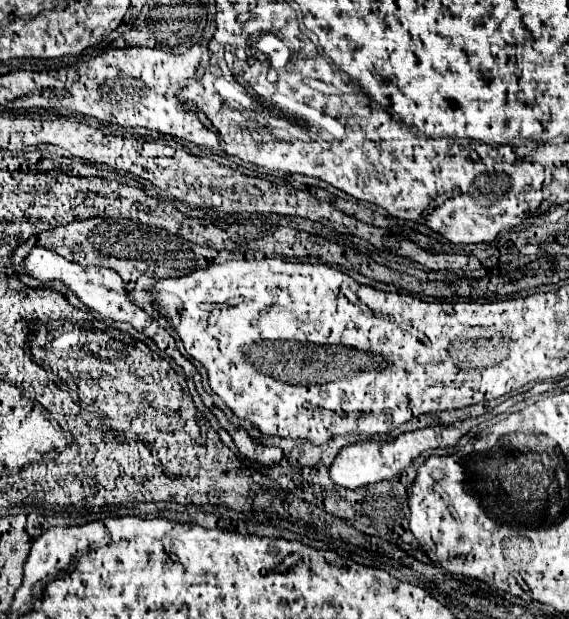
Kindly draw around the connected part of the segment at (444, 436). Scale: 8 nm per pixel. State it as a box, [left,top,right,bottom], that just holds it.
[329,418,479,490]

